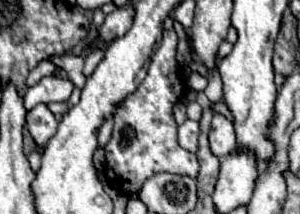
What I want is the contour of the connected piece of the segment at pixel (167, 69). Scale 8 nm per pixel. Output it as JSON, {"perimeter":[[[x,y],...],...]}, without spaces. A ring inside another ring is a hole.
{"perimeter":[[[166,30],[160,48],[152,56],[148,74],[144,82],[122,100],[118,110],[114,112],[114,130],[112,138],[106,144],[106,176],[108,182],[112,182],[116,188],[122,182],[130,182],[132,188],[118,188],[124,194],[130,194],[134,190],[140,190],[146,178],[158,174],[158,172],[170,172],[170,174],[188,174],[190,178],[196,178],[198,174],[198,158],[196,154],[180,148],[176,140],[176,120],[172,114],[174,102],[182,98],[184,84],[180,66],[176,62],[176,44],[178,36],[174,30]]]}

